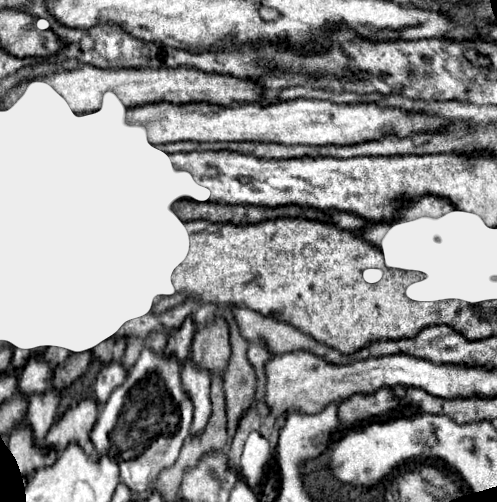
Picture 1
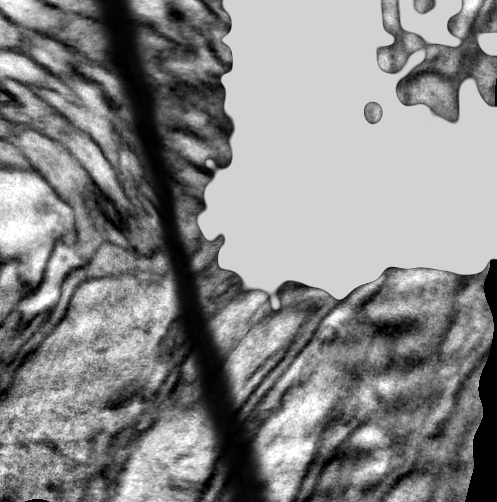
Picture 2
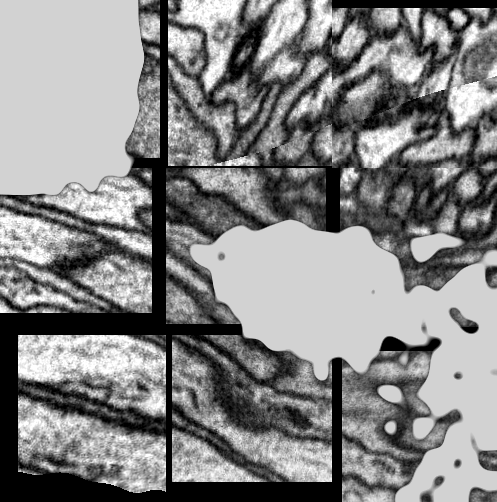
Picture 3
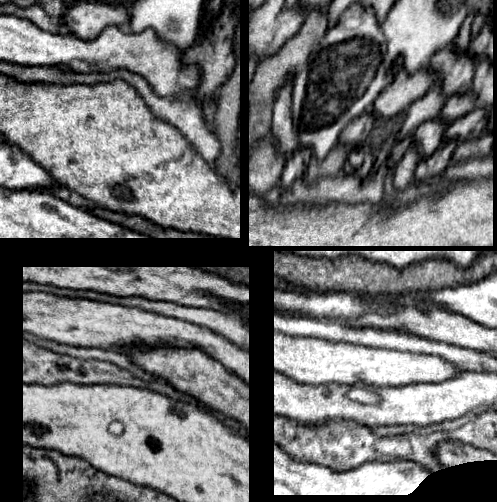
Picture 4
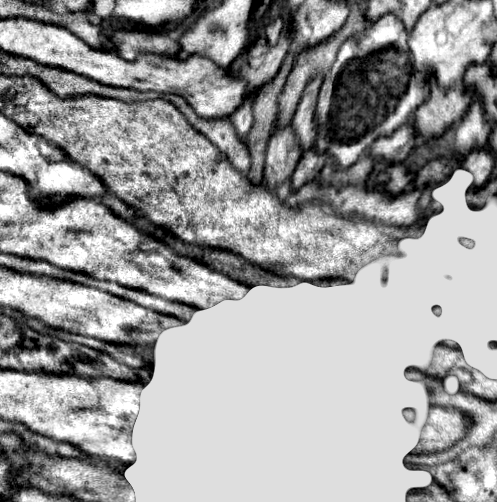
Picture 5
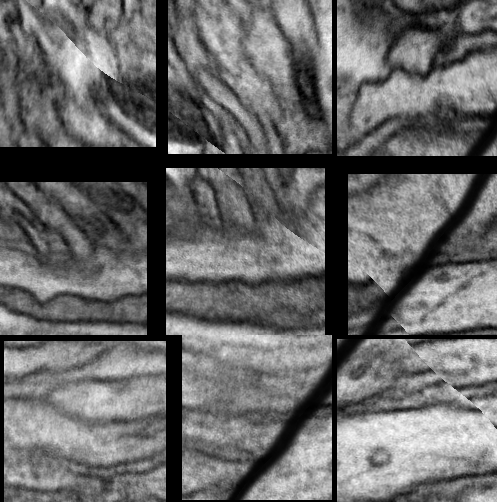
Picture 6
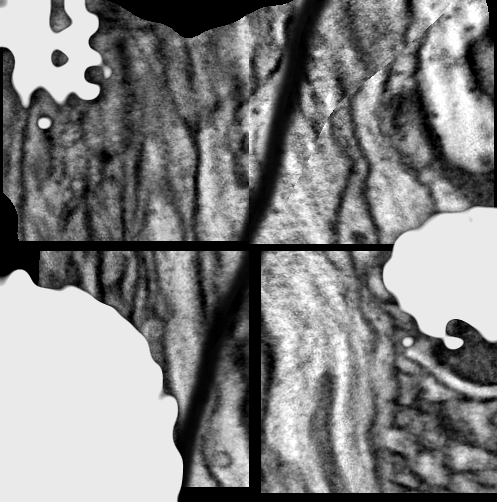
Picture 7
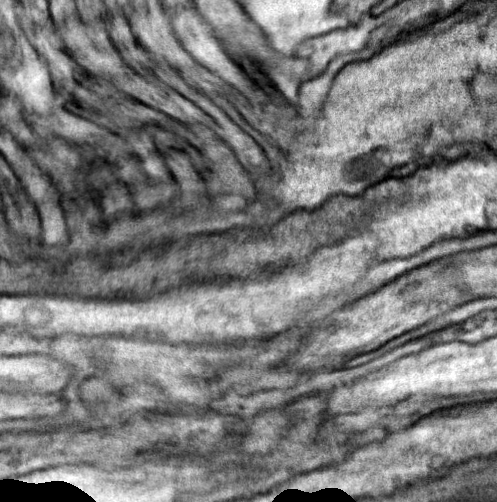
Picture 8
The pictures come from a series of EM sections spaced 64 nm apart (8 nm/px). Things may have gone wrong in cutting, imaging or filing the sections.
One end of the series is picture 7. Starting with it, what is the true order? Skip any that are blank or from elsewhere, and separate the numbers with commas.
7, 1, 5, 4, 6, 3, 8, 2

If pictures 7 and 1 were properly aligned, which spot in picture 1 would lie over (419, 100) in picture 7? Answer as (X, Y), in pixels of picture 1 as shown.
(396, 412)

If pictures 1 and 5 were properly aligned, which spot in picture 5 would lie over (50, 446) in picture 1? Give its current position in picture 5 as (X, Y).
(471, 78)

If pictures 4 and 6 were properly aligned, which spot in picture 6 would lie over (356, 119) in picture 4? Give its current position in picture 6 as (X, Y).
(129, 134)

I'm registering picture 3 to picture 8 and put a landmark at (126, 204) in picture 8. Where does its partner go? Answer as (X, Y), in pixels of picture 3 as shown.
(387, 223)

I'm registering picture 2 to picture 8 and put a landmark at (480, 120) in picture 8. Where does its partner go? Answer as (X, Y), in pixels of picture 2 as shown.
(75, 458)

